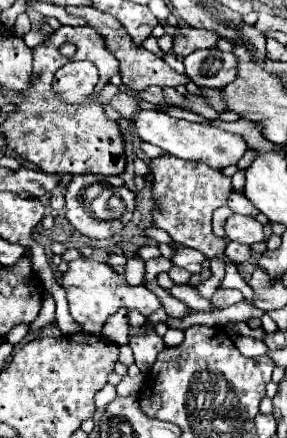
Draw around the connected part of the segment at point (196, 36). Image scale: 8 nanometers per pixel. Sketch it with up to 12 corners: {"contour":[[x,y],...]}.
{"contour":[[190,26],[178,28],[172,52],[186,58],[194,50],[214,48],[218,34]]}

